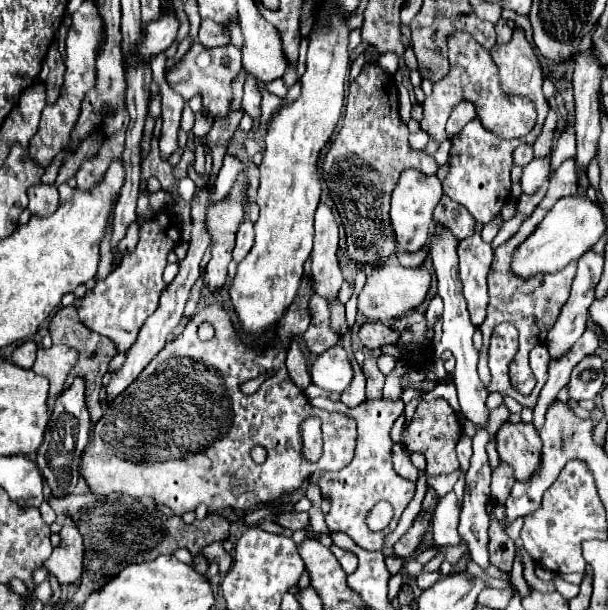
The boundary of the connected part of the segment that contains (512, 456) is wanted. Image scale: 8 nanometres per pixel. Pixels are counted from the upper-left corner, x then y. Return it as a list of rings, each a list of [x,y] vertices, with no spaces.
[[[502,423],[496,433],[496,449],[500,459],[514,467],[518,481],[528,479],[540,463],[540,437],[532,423]]]

